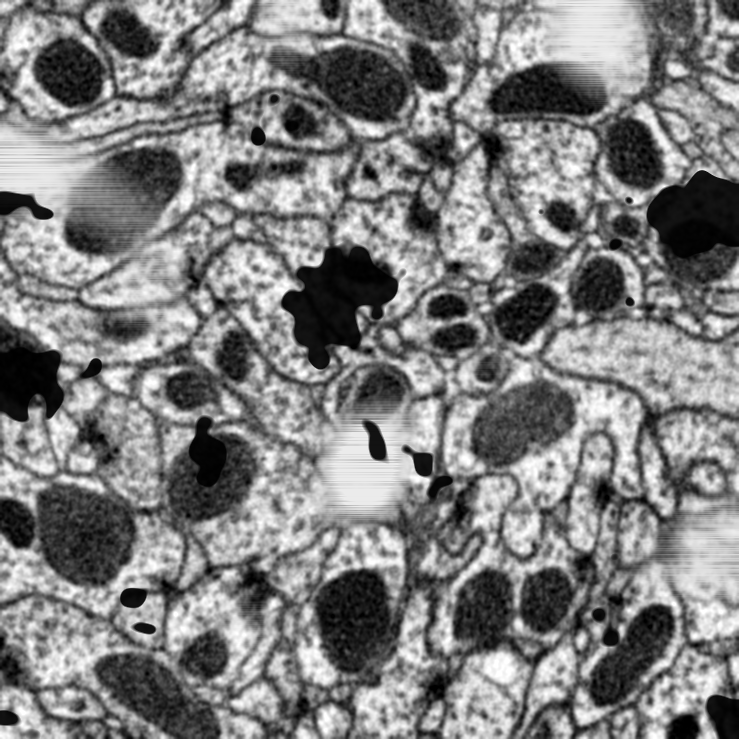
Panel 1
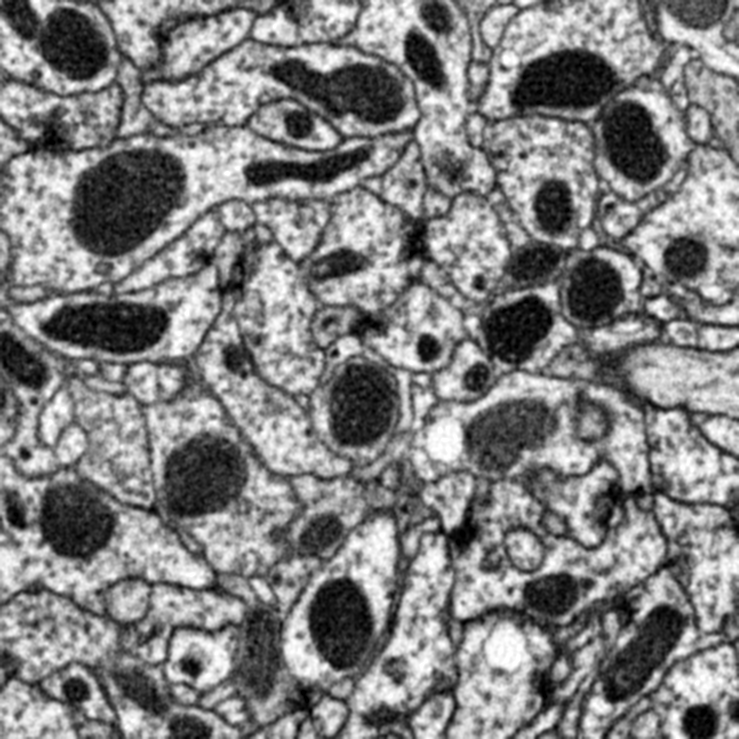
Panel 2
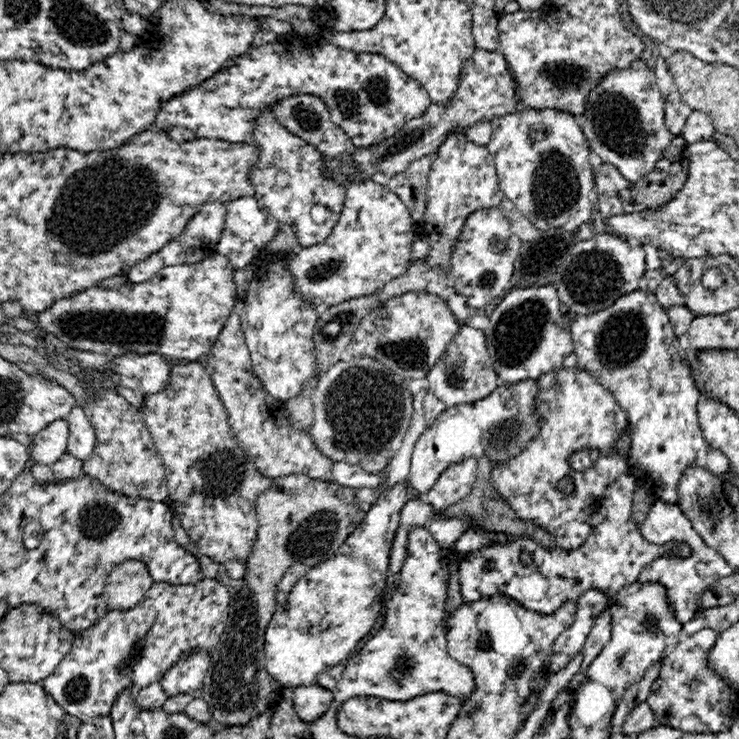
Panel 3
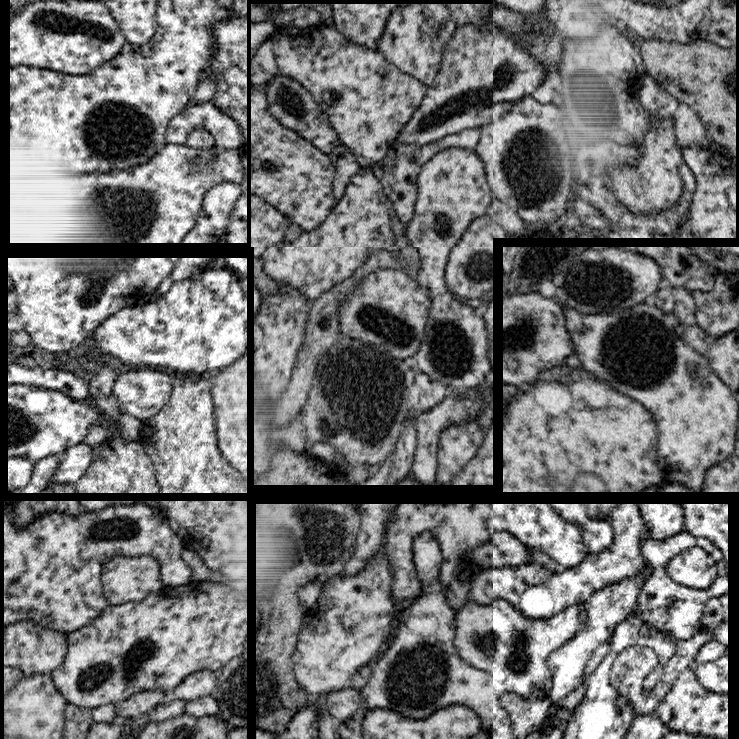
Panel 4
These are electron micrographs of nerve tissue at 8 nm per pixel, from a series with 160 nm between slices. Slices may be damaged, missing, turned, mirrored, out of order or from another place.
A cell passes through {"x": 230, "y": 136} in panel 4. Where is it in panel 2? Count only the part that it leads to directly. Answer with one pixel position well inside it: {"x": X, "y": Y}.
{"x": 361, "y": 95}

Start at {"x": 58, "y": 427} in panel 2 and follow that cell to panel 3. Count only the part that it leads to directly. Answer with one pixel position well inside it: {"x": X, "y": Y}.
{"x": 47, "y": 447}

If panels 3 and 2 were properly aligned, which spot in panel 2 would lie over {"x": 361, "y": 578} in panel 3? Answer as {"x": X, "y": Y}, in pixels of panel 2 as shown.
{"x": 370, "y": 577}

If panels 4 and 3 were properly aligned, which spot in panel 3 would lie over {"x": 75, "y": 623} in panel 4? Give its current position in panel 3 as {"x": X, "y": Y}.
{"x": 75, "y": 619}

